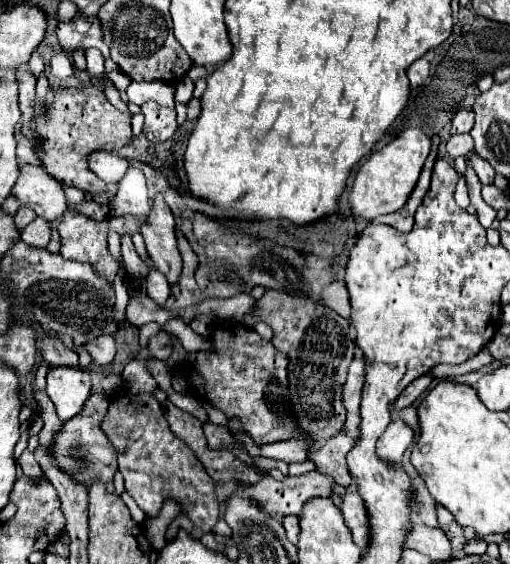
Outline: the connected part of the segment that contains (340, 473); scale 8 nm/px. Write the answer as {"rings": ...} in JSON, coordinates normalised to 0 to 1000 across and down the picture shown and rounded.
{"rings":[[[665,766],[625,794],[610,794],[606,816],[622,826],[625,837],[649,840],[665,862],[684,862],[692,855],[692,844],[680,826],[680,801],[696,791],[696,777]]]}

